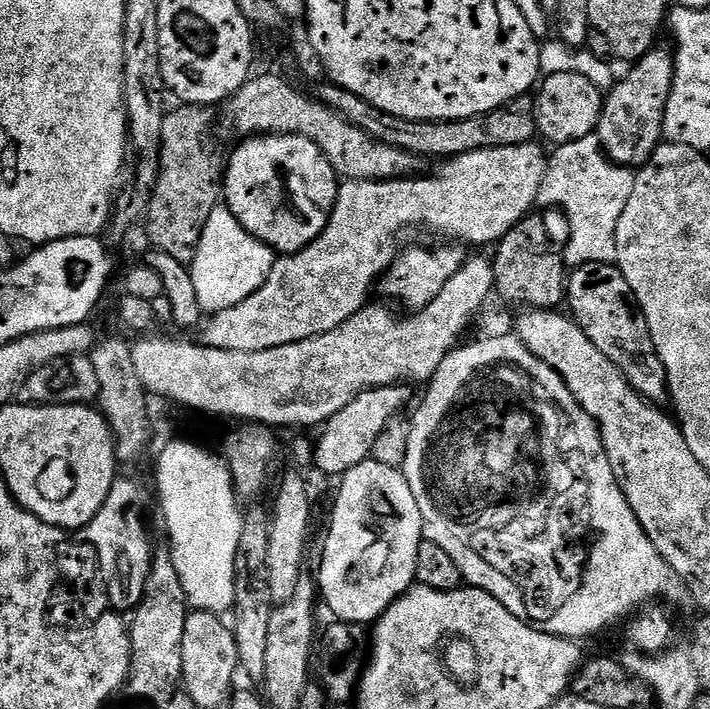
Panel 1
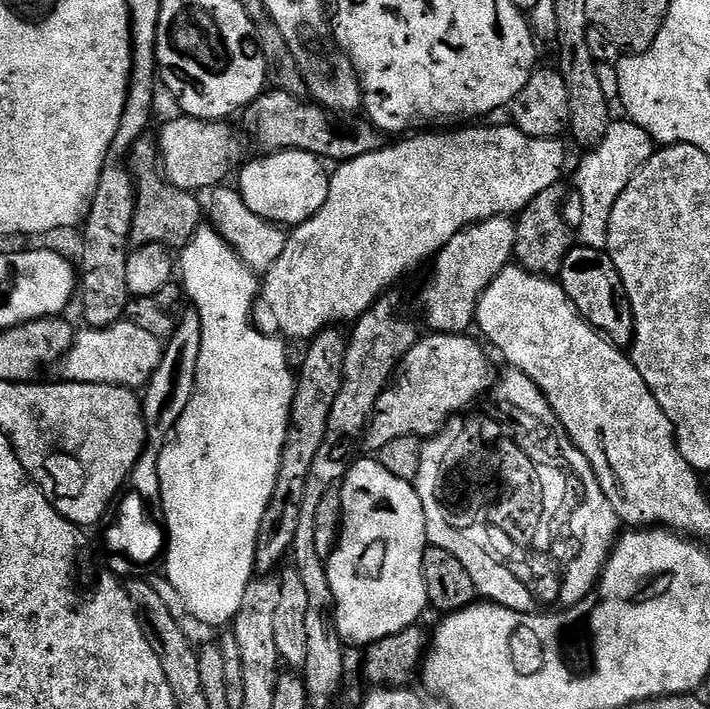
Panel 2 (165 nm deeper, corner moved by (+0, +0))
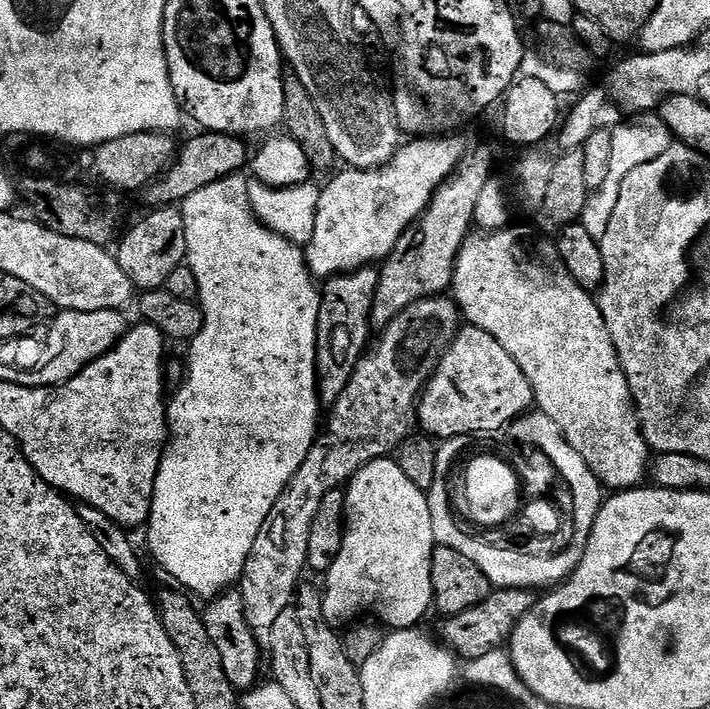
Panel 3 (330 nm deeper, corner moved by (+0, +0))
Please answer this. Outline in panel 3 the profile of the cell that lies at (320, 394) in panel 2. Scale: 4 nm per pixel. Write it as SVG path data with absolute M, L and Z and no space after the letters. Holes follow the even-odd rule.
M375 267L359 268L351 274L341 274L332 277L323 285L320 294L320 309L318 310L318 326L316 327L316 391L320 394L320 403L331 406L338 402L342 390L346 390L346 382L354 374L358 362L369 347L368 335L374 332L372 327L372 307L374 294L378 290L380 273Z

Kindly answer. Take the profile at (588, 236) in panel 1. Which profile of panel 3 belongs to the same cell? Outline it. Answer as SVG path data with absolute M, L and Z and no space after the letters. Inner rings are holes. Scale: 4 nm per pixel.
M641 114L623 120L617 128L612 129L614 146L610 161L610 174L606 177L606 183L596 192L589 195L586 206L582 210L579 223L586 226L590 238L600 241L606 238L606 229L610 227L610 217L618 207L618 194L622 194L622 182L638 166L646 166L646 162L654 162L654 158L662 158L666 150L670 150L674 143L672 131L666 126L666 122L658 114Z

